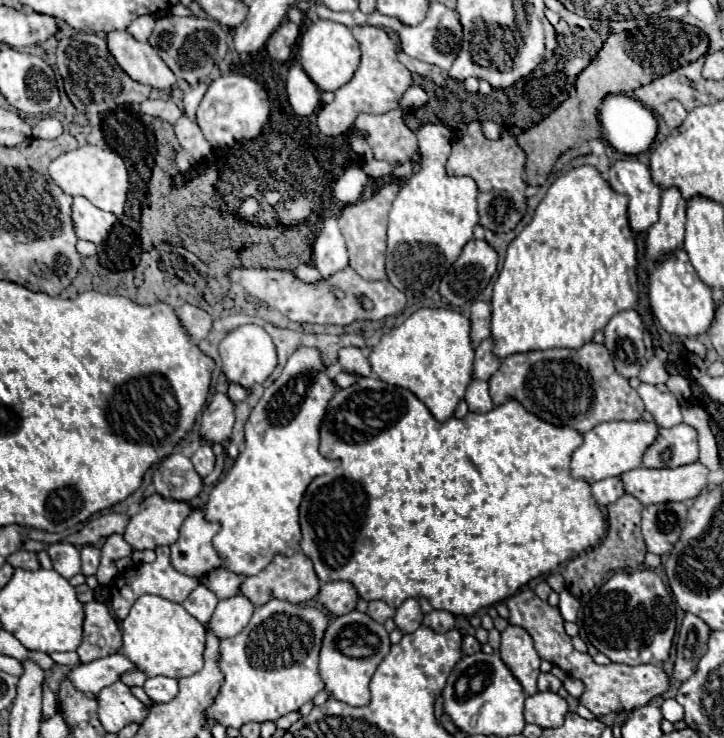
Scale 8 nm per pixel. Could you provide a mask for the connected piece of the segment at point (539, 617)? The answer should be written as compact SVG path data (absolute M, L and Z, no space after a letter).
M524 588L516 596L506 600L506 606L510 610L510 624L522 626L534 640L534 648L540 654L540 658L560 666L566 670L572 678L578 678L584 682L586 690L580 698L580 704L584 704L596 718L602 718L612 712L630 712L636 708L646 706L656 696L662 696L668 686L670 678L666 676L664 668L656 664L640 664L640 666L626 666L626 664L614 664L598 666L588 654L580 654L574 650L570 636L564 632L564 620L560 616L558 608L552 608L548 602L540 600L530 588Z

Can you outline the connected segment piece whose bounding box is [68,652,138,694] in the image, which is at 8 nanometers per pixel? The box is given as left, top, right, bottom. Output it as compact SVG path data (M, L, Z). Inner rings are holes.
M112 654L106 658L98 658L88 664L78 664L70 670L68 678L72 684L84 694L98 694L102 688L112 686L112 682L120 680L122 674L138 670L134 662L130 662L124 654Z

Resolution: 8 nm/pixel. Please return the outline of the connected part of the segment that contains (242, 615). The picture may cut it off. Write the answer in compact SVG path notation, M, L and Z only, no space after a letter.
M244 594L220 600L214 616L208 622L208 628L214 630L218 638L236 636L250 622L252 612L254 612L254 606L252 602L248 602L248 598L244 598Z

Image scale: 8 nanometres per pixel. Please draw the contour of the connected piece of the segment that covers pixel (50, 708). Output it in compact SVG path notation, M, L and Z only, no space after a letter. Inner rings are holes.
M46 684L42 688L42 694L44 694L44 710L42 710L42 714L44 714L44 718L48 718L50 712L56 712L56 694Z

